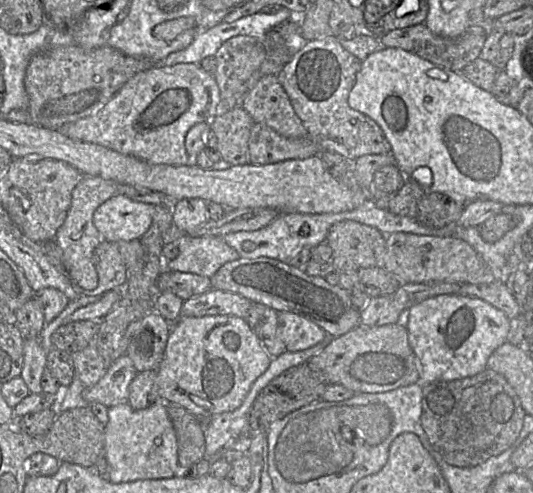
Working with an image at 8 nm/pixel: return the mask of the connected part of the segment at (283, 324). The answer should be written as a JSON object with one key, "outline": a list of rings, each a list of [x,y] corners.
{"outline":[[[292,312],[278,313],[279,336],[290,352],[308,349],[327,336],[327,333],[312,321]]]}

